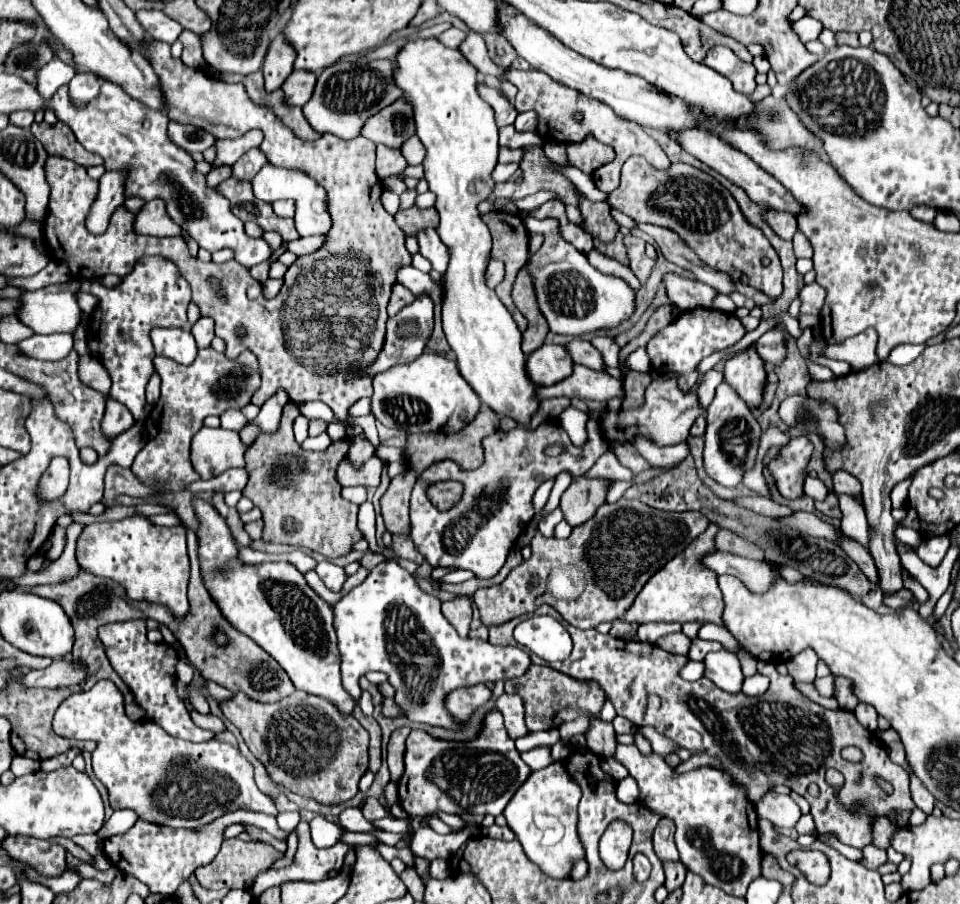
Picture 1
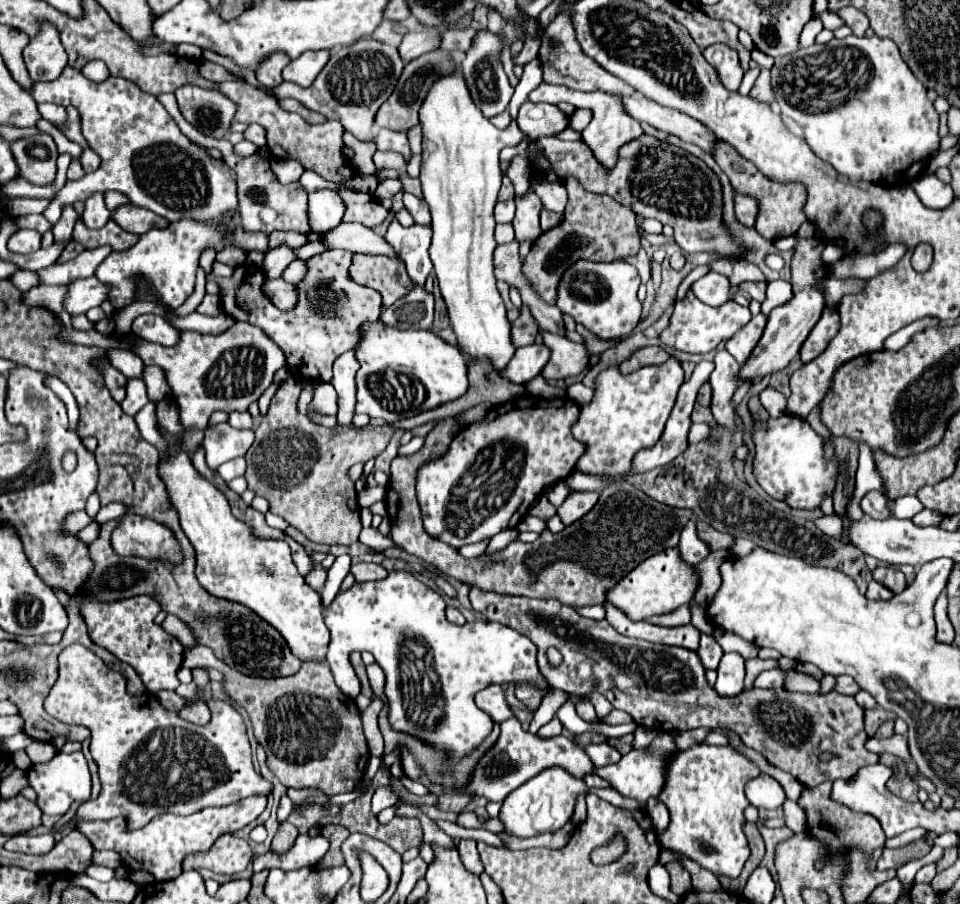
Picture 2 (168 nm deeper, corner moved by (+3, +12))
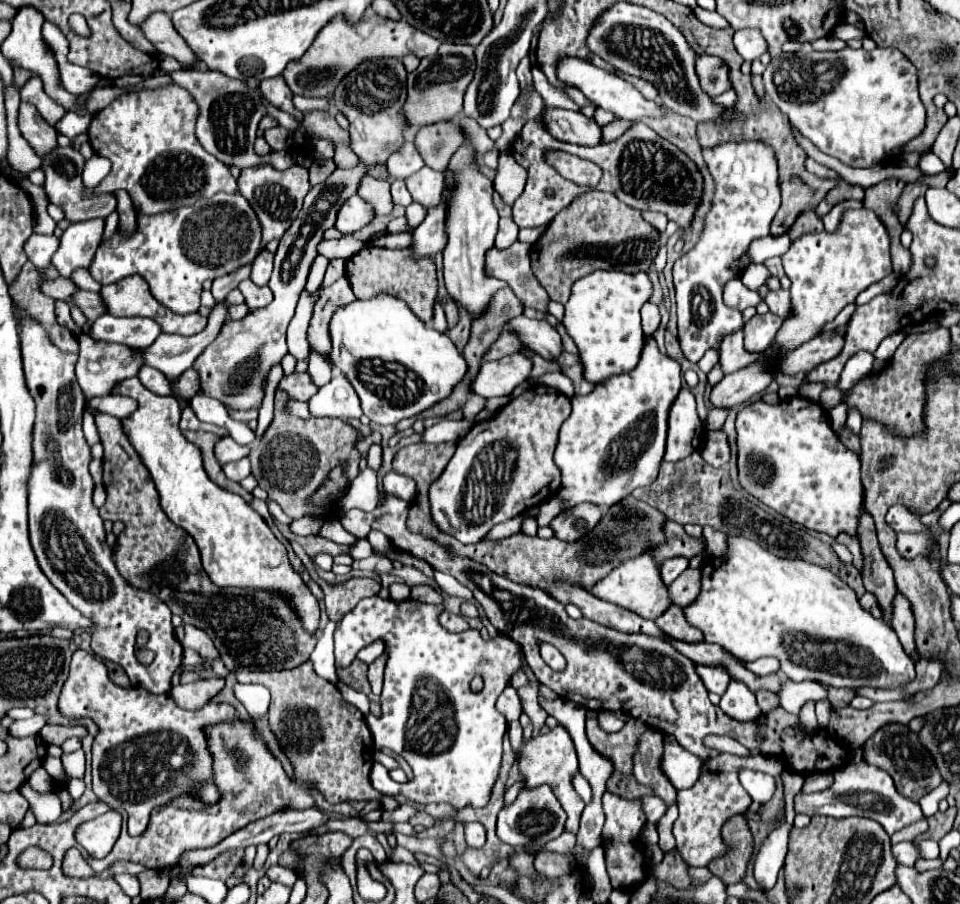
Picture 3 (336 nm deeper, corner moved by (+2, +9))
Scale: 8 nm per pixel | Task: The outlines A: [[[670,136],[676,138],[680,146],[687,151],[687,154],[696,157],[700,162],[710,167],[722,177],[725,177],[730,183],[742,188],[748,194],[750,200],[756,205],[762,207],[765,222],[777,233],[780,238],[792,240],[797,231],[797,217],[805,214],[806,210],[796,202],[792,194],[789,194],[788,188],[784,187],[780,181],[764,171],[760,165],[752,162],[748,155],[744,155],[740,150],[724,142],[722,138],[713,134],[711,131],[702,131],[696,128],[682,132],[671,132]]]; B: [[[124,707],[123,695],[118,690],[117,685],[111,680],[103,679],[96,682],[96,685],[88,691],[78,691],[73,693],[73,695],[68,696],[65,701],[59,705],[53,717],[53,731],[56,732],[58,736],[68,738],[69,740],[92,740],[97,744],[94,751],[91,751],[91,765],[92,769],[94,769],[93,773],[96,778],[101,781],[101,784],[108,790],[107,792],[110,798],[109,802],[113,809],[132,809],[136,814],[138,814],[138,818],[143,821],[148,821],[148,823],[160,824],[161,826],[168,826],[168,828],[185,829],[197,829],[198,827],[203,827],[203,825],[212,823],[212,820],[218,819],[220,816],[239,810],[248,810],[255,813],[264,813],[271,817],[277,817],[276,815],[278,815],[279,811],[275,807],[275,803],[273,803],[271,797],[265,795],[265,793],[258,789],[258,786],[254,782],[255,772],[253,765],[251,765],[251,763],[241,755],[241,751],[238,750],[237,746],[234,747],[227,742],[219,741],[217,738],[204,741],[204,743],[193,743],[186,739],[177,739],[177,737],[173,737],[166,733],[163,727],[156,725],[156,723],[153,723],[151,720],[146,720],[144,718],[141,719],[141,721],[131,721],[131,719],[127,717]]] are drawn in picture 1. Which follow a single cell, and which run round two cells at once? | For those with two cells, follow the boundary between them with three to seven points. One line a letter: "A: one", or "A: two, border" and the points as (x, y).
A: two, border (763, 210), (775, 209), (786, 211), (796, 218)
B: one

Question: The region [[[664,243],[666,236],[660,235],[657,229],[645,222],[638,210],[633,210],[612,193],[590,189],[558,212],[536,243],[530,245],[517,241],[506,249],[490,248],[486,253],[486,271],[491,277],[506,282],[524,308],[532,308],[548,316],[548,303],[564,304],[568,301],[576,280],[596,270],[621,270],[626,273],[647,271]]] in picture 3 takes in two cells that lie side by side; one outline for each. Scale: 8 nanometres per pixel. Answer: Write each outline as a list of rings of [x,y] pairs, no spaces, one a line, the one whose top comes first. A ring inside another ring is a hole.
[[[590,189],[558,212],[537,242],[531,244],[531,267],[551,301],[564,304],[569,299],[574,282],[596,270],[621,270],[626,273],[647,271],[664,243],[666,236],[660,235],[657,229],[645,222],[638,210],[633,210],[612,193]]]
[[[520,241],[506,249],[492,247],[486,253],[486,271],[491,277],[506,282],[524,308],[532,308],[548,316],[551,298],[532,271],[530,249],[530,244]]]

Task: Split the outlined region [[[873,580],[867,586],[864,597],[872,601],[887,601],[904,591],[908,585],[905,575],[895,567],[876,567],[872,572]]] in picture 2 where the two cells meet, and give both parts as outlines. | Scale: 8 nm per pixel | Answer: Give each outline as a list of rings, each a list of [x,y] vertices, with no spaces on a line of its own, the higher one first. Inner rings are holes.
[[[878,566],[873,570],[872,576],[874,581],[889,588],[889,591],[893,592],[894,595],[902,593],[902,591],[908,587],[907,581],[905,581],[905,575],[902,571],[898,571],[892,566]]]
[[[871,580],[867,586],[866,593],[864,593],[864,597],[872,601],[887,601],[891,597],[894,597],[894,593],[889,591],[889,588],[881,585],[881,583]]]

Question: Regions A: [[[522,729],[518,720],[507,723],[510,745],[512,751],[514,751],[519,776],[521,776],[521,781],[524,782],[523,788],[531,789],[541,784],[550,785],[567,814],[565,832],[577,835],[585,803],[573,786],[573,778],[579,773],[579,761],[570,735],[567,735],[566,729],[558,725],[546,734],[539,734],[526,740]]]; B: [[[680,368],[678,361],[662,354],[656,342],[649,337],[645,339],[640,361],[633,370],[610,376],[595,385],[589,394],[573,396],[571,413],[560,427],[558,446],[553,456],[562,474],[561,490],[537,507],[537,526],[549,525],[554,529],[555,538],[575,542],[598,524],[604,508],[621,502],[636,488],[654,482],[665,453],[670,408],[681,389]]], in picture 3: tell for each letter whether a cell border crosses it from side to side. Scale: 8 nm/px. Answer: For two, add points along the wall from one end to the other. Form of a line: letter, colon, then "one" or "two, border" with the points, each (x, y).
A: one
B: two, border (603, 508), (591, 502), (578, 503), (563, 509), (549, 525)

